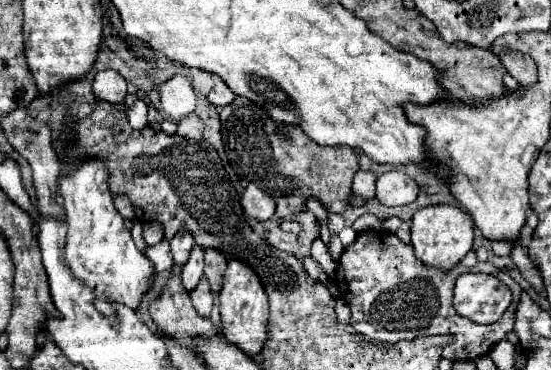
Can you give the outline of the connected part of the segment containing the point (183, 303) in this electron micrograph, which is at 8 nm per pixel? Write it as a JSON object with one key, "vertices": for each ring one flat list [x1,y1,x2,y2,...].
{"vertices":[[171,267,171,275,163,293,149,303,151,319,157,323,159,333,175,337,181,345,193,347,193,337,213,337,217,329,209,319,201,319,197,311,193,311,189,293,181,287,179,267]]}

